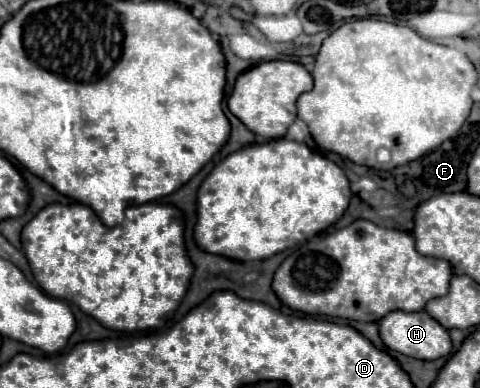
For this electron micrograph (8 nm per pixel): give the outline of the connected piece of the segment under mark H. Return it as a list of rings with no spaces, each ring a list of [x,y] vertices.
[[[403,310],[389,312],[385,318],[379,320],[379,332],[381,332],[381,340],[387,348],[401,352],[405,356],[411,356],[411,358],[419,358],[419,360],[437,360],[441,356],[447,356],[453,348],[449,330],[443,328],[437,320],[433,320],[425,310],[415,312],[415,314],[409,314]]]

